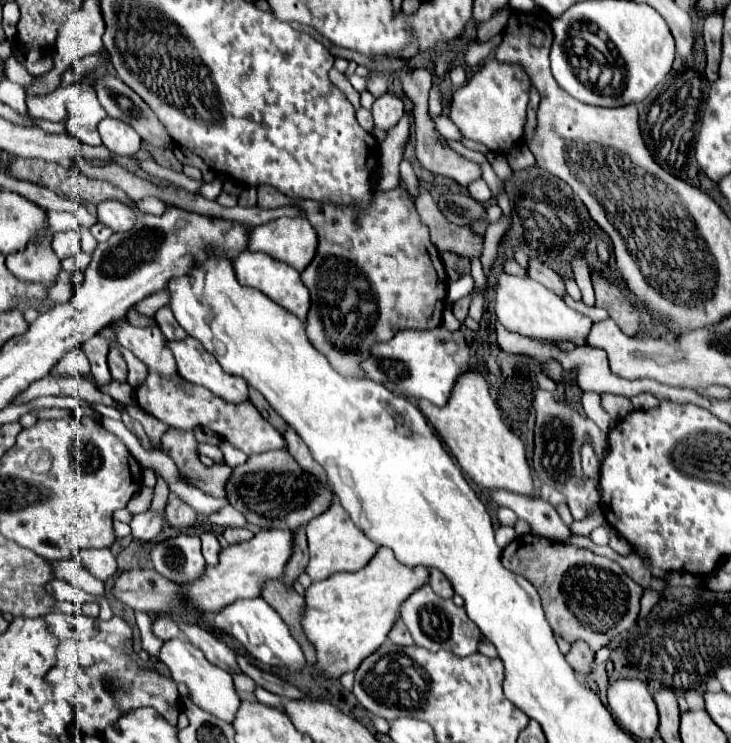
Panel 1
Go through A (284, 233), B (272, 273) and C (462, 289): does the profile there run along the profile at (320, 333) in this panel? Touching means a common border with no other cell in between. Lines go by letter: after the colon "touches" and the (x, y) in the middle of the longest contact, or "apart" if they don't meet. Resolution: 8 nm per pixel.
A: touches (318, 240)
B: touches (309, 295)
C: touches (446, 291)

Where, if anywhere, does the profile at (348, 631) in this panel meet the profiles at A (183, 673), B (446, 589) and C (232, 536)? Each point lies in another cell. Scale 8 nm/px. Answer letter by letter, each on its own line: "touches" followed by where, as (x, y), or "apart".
A: apart
B: touches (428, 575)
C: apart

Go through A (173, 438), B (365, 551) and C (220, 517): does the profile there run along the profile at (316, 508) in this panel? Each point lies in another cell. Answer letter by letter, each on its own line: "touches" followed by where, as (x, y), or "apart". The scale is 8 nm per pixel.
A: touches (227, 483)
B: touches (322, 512)
C: touches (239, 512)

